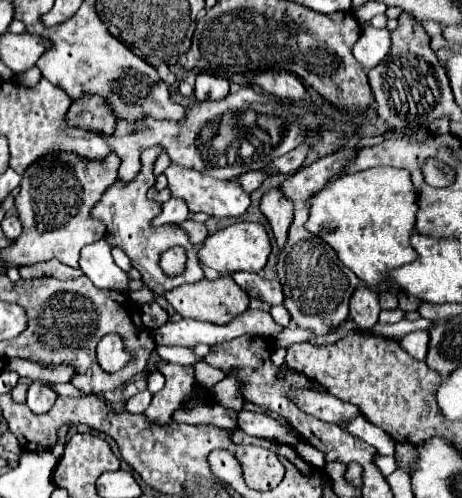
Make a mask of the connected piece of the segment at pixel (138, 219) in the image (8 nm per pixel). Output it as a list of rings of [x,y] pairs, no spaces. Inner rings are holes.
[[[152,147],[148,151],[142,153],[142,171],[136,175],[136,179],[132,183],[122,183],[122,181],[116,181],[106,193],[104,197],[96,203],[96,207],[92,209],[92,215],[106,221],[106,237],[110,241],[112,247],[120,247],[124,249],[124,253],[130,257],[132,261],[132,267],[136,267],[140,273],[142,273],[142,279],[144,283],[158,295],[158,305],[162,305],[170,315],[174,315],[174,311],[170,309],[170,305],[166,303],[166,299],[162,299],[162,293],[168,291],[168,289],[174,289],[182,283],[196,283],[204,277],[204,271],[200,269],[200,261],[198,261],[198,255],[192,247],[192,243],[188,241],[186,233],[176,227],[176,225],[162,225],[162,227],[152,227],[150,221],[152,217],[156,217],[160,213],[160,203],[154,203],[146,197],[146,191],[152,187],[154,183],[154,175],[152,175],[152,167],[154,167],[154,161],[156,157],[162,153],[160,147]],[[172,247],[184,247],[186,249],[186,269],[184,273],[180,275],[166,275],[162,269],[160,269],[160,255]]]

